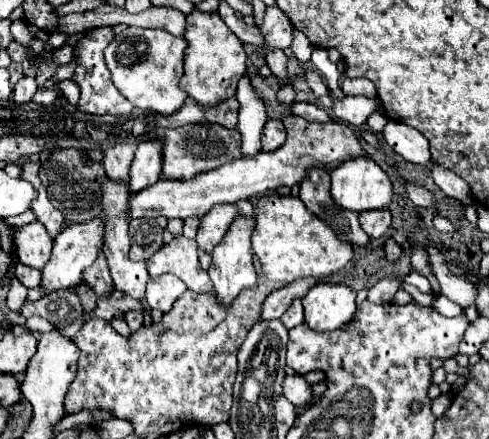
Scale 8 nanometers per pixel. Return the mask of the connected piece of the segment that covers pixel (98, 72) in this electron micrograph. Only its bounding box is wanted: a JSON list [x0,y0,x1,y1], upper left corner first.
[72,26,132,114]

